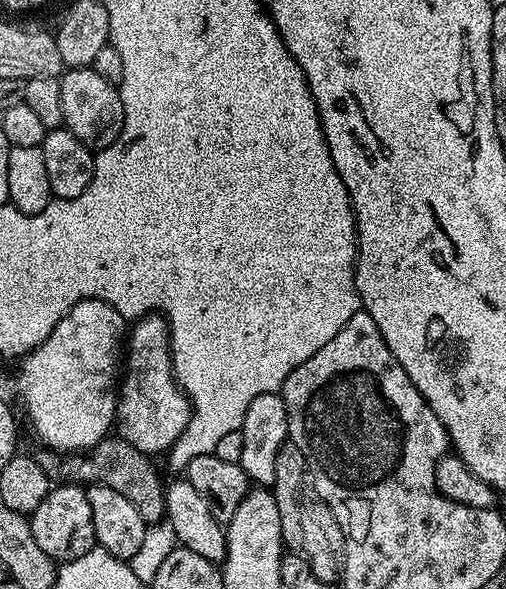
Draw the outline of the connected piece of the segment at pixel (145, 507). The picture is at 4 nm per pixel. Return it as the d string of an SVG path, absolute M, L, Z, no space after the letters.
M109 435L92 449L81 452L79 455L69 456L67 459L61 459L55 452L44 451L44 454L39 454L38 460L40 466L47 471L49 478L57 482L95 483L114 487L118 495L126 495L126 499L134 503L138 515L142 515L142 519L149 527L156 527L159 521L165 520L164 491L166 487L162 481L160 483L160 477L152 467L153 458L147 453L138 451L138 447L130 447L130 443L126 443L119 435Z

